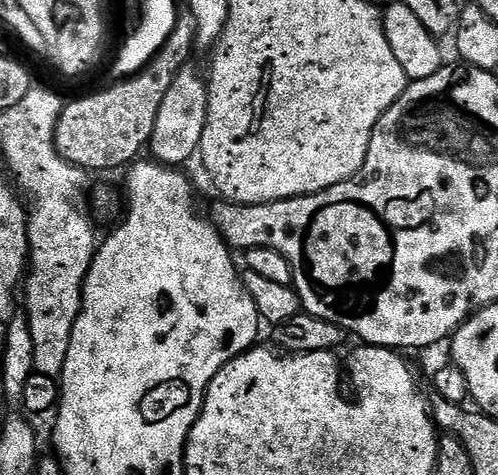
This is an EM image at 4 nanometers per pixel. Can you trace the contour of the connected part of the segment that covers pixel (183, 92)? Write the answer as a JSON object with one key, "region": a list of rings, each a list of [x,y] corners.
{"region":[[[196,64],[185,66],[177,73],[175,80],[171,80],[171,88],[167,88],[163,104],[159,104],[159,116],[148,144],[148,149],[153,150],[152,157],[166,166],[184,167],[184,162],[201,149],[208,107],[209,84],[206,75]]]}

